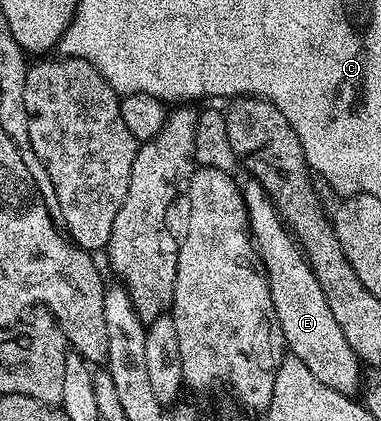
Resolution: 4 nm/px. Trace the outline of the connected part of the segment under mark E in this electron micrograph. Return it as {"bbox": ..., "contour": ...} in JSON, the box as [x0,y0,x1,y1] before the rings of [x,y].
{"bbox":[240,179,364,396],"contour":[[[243,179],[240,189],[250,225],[250,238],[254,241],[255,253],[272,294],[276,328],[284,344],[286,339],[286,344],[290,347],[287,348],[289,355],[300,358],[300,362],[304,362],[304,366],[308,366],[308,370],[312,370],[312,374],[316,374],[316,378],[320,378],[324,386],[332,386],[332,390],[345,396],[354,396],[357,388],[359,391],[364,372],[358,355],[354,353],[352,346],[348,346],[348,338],[344,338],[344,330],[340,330],[336,318],[332,318],[332,310],[328,310],[328,298],[324,298],[324,290],[320,290],[316,274],[312,274],[302,249],[286,231],[286,225],[282,223],[260,182]]]}

